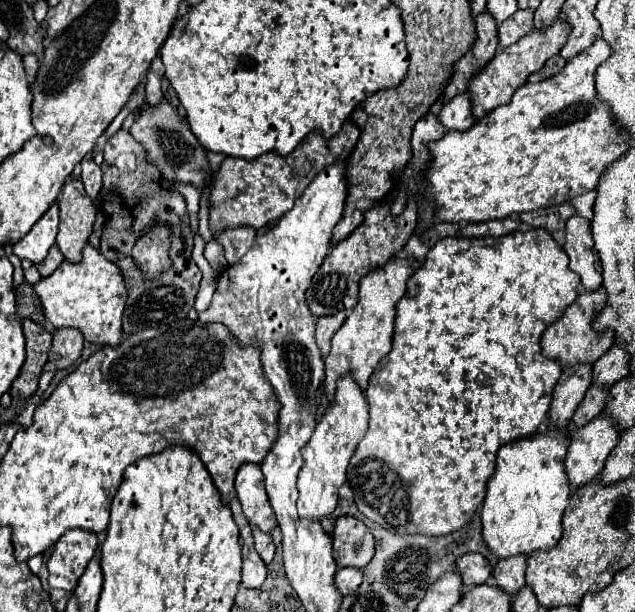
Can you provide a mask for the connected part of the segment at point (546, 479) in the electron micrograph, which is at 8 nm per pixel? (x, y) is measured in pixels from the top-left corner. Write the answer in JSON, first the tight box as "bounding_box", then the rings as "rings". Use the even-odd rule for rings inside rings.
{"bounding_box":[480,425,572,595],"rings":[[[552,425],[526,439],[506,443],[498,451],[496,471],[488,481],[480,515],[482,537],[492,553],[500,557],[492,575],[498,587],[510,595],[526,585],[526,555],[536,549],[550,549],[562,537],[562,517],[572,491],[564,465],[570,439],[570,429],[554,429]],[[512,555],[516,557],[506,559]]]}

